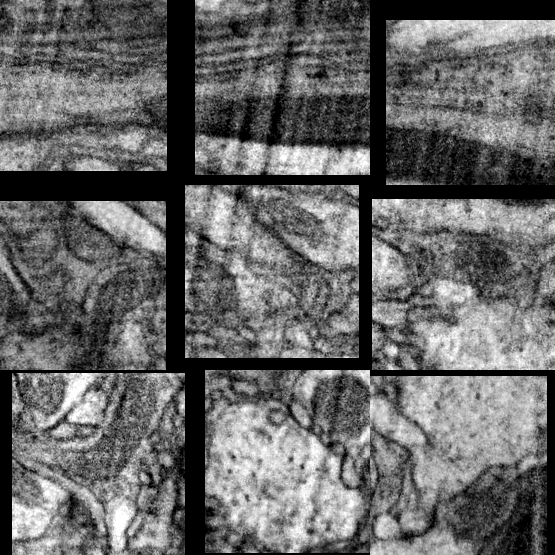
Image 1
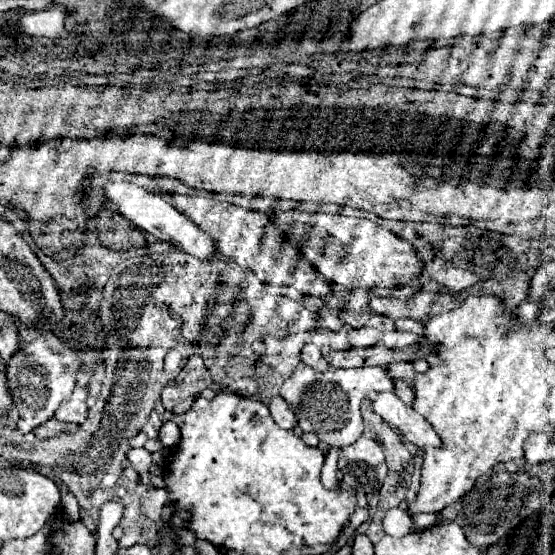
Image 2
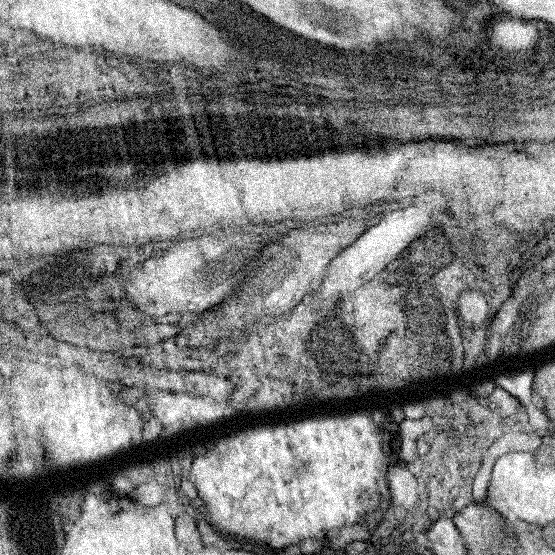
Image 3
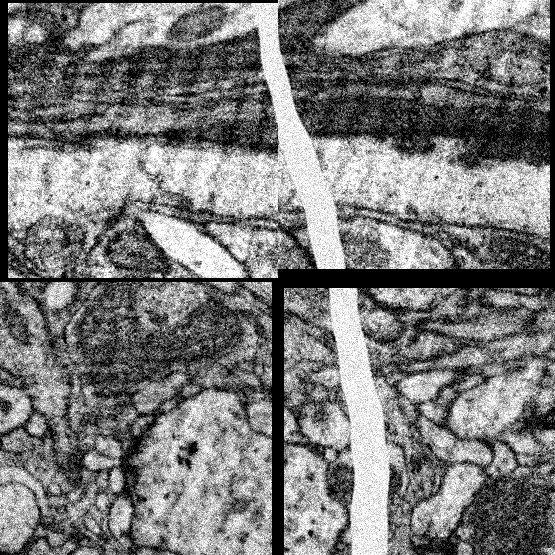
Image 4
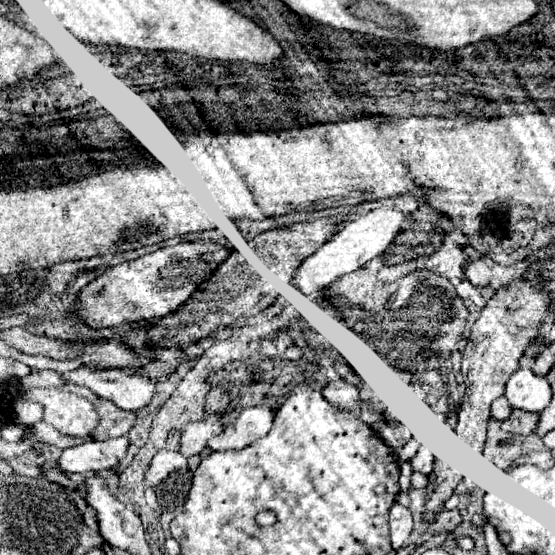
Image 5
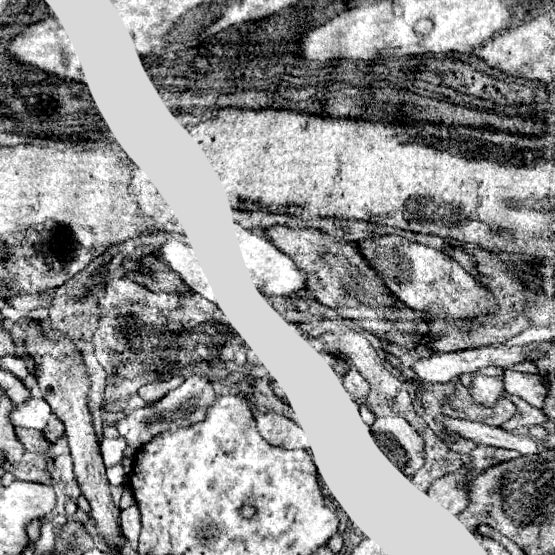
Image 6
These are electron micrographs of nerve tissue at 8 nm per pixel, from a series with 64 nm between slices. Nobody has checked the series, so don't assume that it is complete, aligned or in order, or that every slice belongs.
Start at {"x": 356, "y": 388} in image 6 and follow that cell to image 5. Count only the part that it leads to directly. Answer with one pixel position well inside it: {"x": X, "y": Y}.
{"x": 216, "y": 401}

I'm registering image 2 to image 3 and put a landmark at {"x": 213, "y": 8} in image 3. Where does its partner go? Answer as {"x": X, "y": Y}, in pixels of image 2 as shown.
{"x": 342, "y": 3}

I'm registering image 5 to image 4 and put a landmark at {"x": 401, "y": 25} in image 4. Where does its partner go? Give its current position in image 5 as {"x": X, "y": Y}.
{"x": 175, "y": 25}

